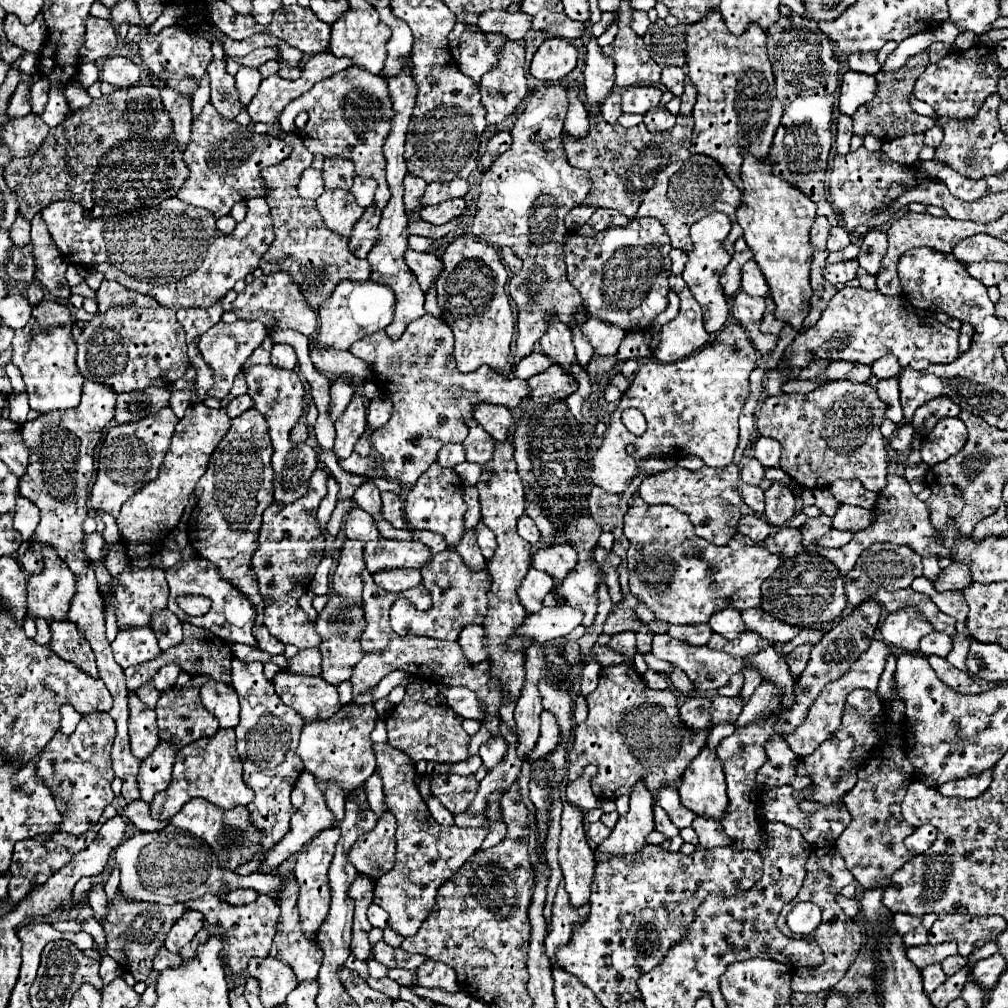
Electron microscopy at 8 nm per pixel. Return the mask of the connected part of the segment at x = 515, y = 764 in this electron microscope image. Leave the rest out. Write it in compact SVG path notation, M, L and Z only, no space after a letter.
M501 722L499 728L503 730L501 736L505 738L509 750L507 750L503 762L499 762L499 766L495 766L495 768L487 770L487 776L481 780L477 796L469 806L469 812L473 812L473 814L483 814L483 810L487 808L487 796L495 790L507 790L519 776L519 754L515 754L517 736L505 726L505 722Z

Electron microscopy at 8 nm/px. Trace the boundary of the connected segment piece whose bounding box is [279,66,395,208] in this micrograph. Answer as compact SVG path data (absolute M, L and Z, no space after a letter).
M351 66L307 90L303 96L289 103L283 110L279 122L281 130L286 133L296 131L294 120L300 112L309 114L305 128L297 130L299 138L311 150L311 154L323 154L325 158L343 156L355 164L357 176L371 176L379 182L375 192L375 206L387 206L391 190L385 180L385 158L383 142L391 130L391 94L387 82L379 74L367 74L359 66Z

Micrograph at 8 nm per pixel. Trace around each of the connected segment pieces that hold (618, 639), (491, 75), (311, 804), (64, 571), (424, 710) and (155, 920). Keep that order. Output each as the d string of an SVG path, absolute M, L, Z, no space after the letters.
M621 632L615 634L609 642L611 648L623 654L625 662L619 666L607 666L601 672L599 686L585 696L589 716L583 724L575 726L575 740L573 750L569 752L569 782L577 780L583 774L583 768L589 764L597 766L597 774L591 778L591 788L599 800L617 800L623 794L631 792L631 786L641 778L647 782L649 790L659 790L667 784L675 784L683 770L689 766L691 758L695 758L705 742L705 730L693 732L685 728L679 720L679 708L675 702L675 696L671 690L651 690L645 680L637 674L633 666L633 654L635 654L635 634L633 632Z
M507 40L503 50L499 52L497 66L487 72L479 86L481 102L487 110L487 124L499 124L507 116L515 112L515 108L523 102L527 94L527 78L525 78L525 40Z
M303 772L303 774L299 776L297 786L305 792L305 804L291 816L291 830L289 830L289 834L285 834L285 836L281 838L281 842L277 842L277 846L271 848L271 850L265 854L265 858L261 860L261 864L259 864L259 872L261 872L261 874L271 874L271 872L273 872L277 866L281 866L289 856L293 856L295 852L299 852L303 844L309 844L321 830L333 826L331 810L327 808L325 796L323 796L323 792L319 790L317 780L315 780L311 774Z
M33 542L33 548L43 554L45 568L41 574L27 578L27 616L65 620L75 594L75 574L51 546Z
M415 680L407 686L407 692L403 700L391 710L387 716L387 734L389 734L389 744L403 754L407 754L413 762L419 760L433 760L441 764L455 764L471 758L469 754L469 734L463 730L461 722L463 718L453 712L451 706L431 706L423 698L423 688L421 682Z
M117 892L113 904L107 904L107 914L101 920L107 944L101 948L95 944L95 950L101 956L111 956L117 964L121 964L129 974L133 974L135 980L145 982L147 976L153 970L153 958L163 946L171 926L175 920L185 912L185 904L171 904L171 906L161 906L161 904L149 904L149 902L135 902L135 900L125 900L121 892Z

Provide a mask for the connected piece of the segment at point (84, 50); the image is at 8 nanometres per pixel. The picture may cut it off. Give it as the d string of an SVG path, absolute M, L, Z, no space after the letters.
M89 16L85 22L85 42L79 50L81 62L95 62L109 58L115 50L115 30L107 20Z

